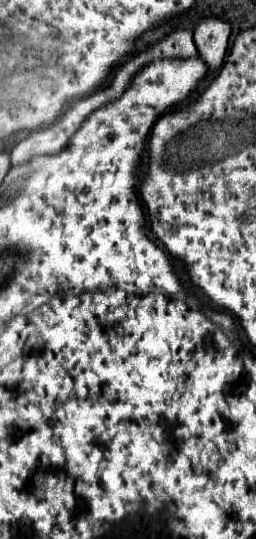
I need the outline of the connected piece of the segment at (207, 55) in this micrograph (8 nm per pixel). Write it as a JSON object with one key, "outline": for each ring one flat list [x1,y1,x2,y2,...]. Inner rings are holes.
{"outline":[[204,17,194,29,194,41,198,53,210,69,218,69,226,57,230,37,230,23,220,17]]}

